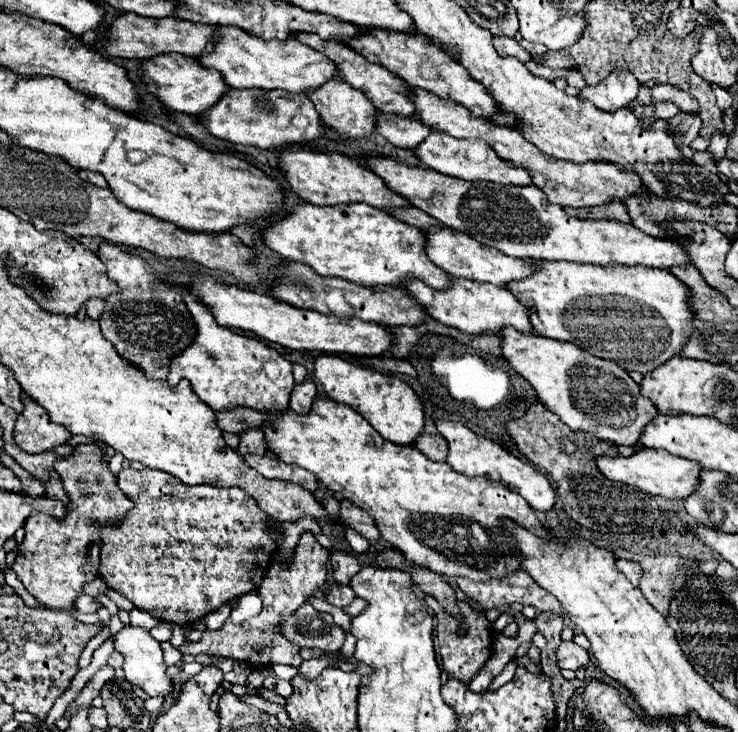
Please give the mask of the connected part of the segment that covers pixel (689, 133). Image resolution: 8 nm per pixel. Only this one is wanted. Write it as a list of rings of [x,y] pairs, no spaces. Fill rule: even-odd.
[[[678,113],[678,115],[672,117],[668,123],[670,123],[668,129],[672,131],[672,135],[682,133],[682,143],[684,143],[684,145],[690,145],[690,143],[696,139],[700,127],[702,127],[700,117],[696,117],[696,115],[684,115],[684,113]]]

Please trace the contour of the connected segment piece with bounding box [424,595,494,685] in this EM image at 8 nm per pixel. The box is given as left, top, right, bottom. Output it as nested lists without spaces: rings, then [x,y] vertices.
[[[426,597],[424,599],[426,605],[434,611],[434,617],[436,617],[436,637],[438,637],[438,643],[440,643],[440,657],[442,657],[442,667],[450,673],[450,677],[454,679],[460,679],[462,683],[470,683],[474,679],[474,675],[478,675],[478,671],[484,667],[484,663],[490,659],[492,655],[492,633],[488,631],[488,619],[484,617],[484,613],[476,613],[468,603],[458,603],[462,615],[464,615],[464,623],[468,625],[468,633],[466,635],[458,635],[458,625],[460,621],[452,615],[448,615],[440,603],[434,599],[434,597]]]

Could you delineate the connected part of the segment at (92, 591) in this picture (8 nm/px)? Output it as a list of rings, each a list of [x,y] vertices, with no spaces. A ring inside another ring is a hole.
[[[100,576],[96,577],[92,582],[85,584],[83,587],[84,593],[92,597],[104,596],[107,589],[107,585]]]

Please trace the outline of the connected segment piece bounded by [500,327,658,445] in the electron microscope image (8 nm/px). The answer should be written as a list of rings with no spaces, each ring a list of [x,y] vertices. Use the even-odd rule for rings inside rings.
[[[504,327],[500,331],[500,337],[502,337],[504,359],[514,367],[516,373],[520,373],[520,377],[524,377],[534,387],[538,401],[546,409],[556,413],[560,417],[560,421],[566,423],[574,431],[592,433],[598,439],[610,441],[614,445],[636,445],[640,431],[644,431],[644,427],[650,423],[650,419],[658,415],[654,403],[640,395],[640,387],[632,381],[632,377],[612,361],[594,357],[594,355],[582,351],[580,347],[576,347],[574,343],[554,341],[554,339],[548,339],[548,337],[542,337],[536,333],[524,335],[524,333],[516,331],[514,327]]]

